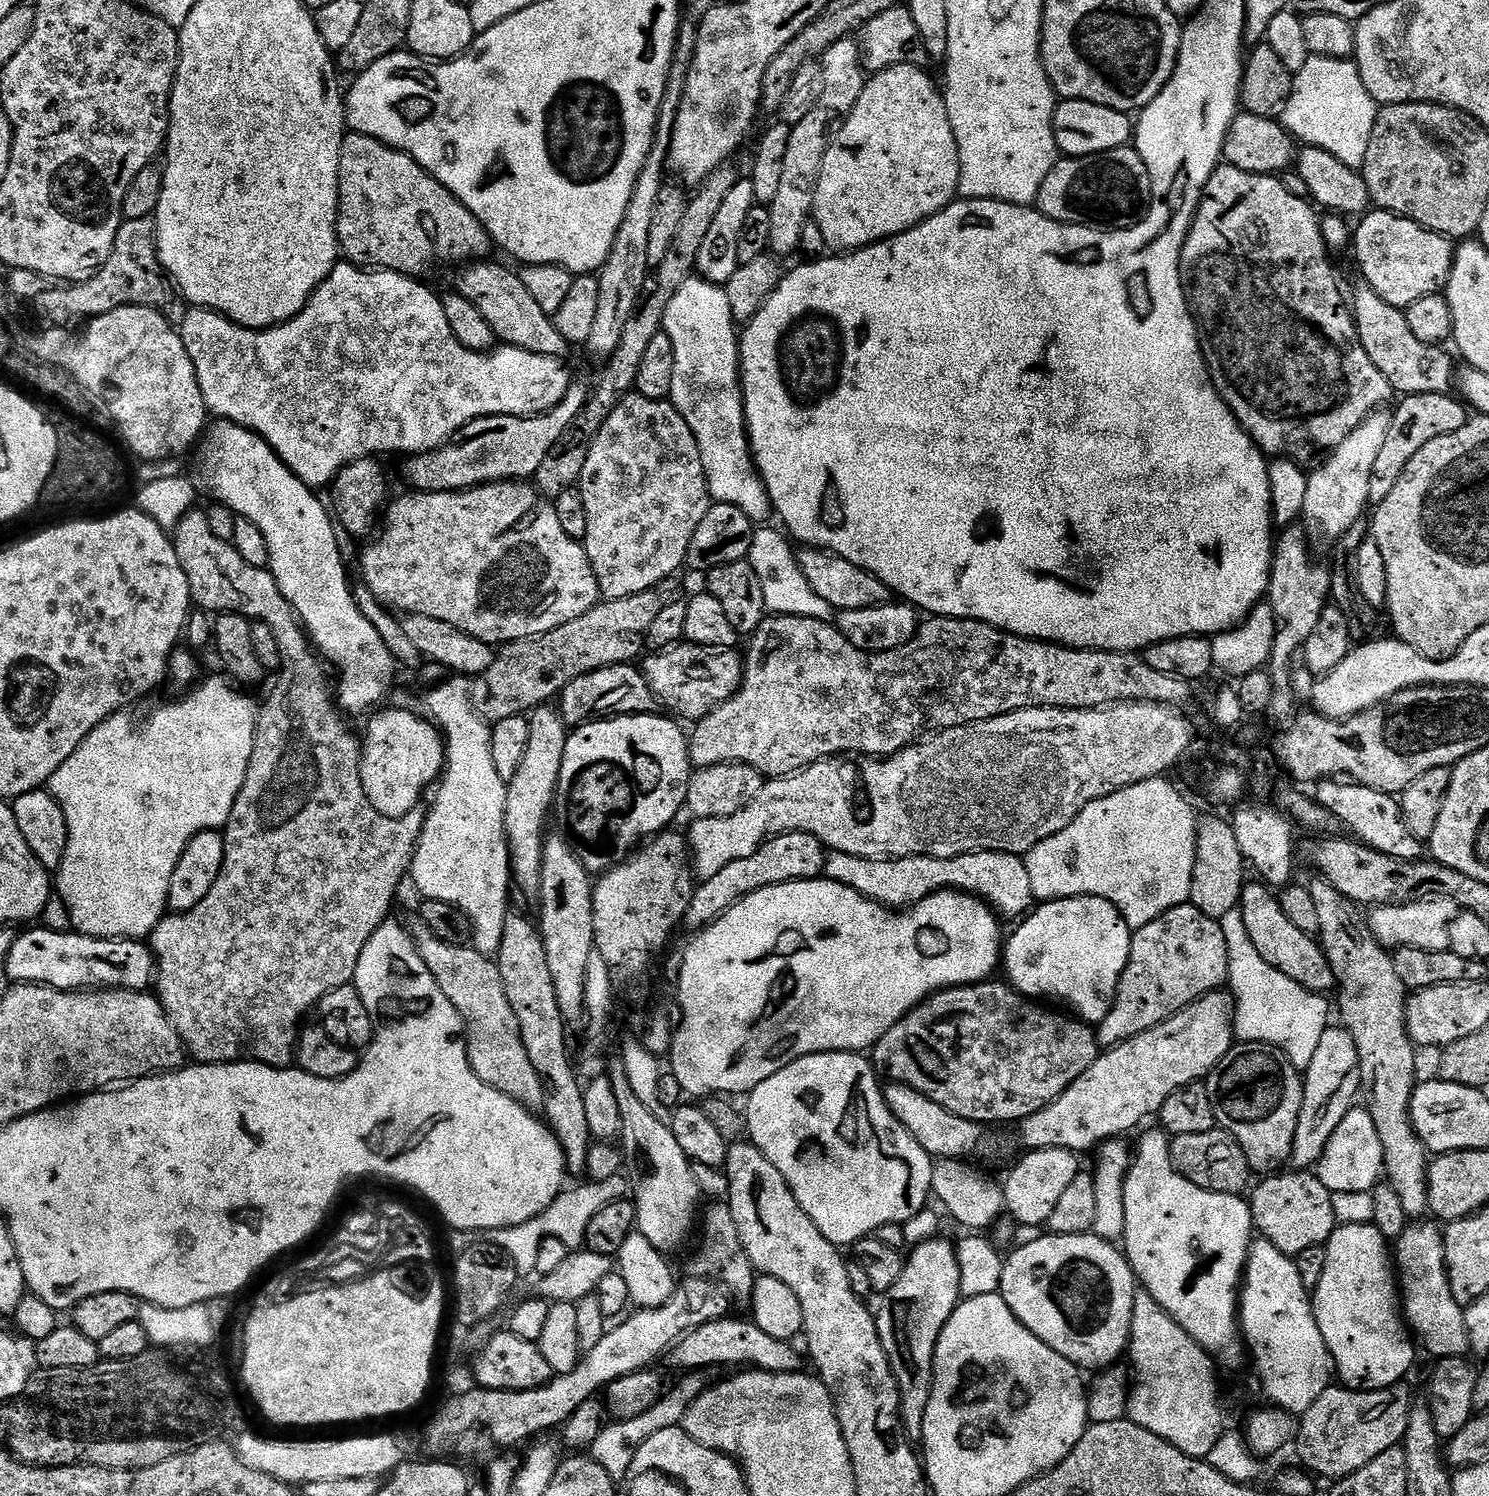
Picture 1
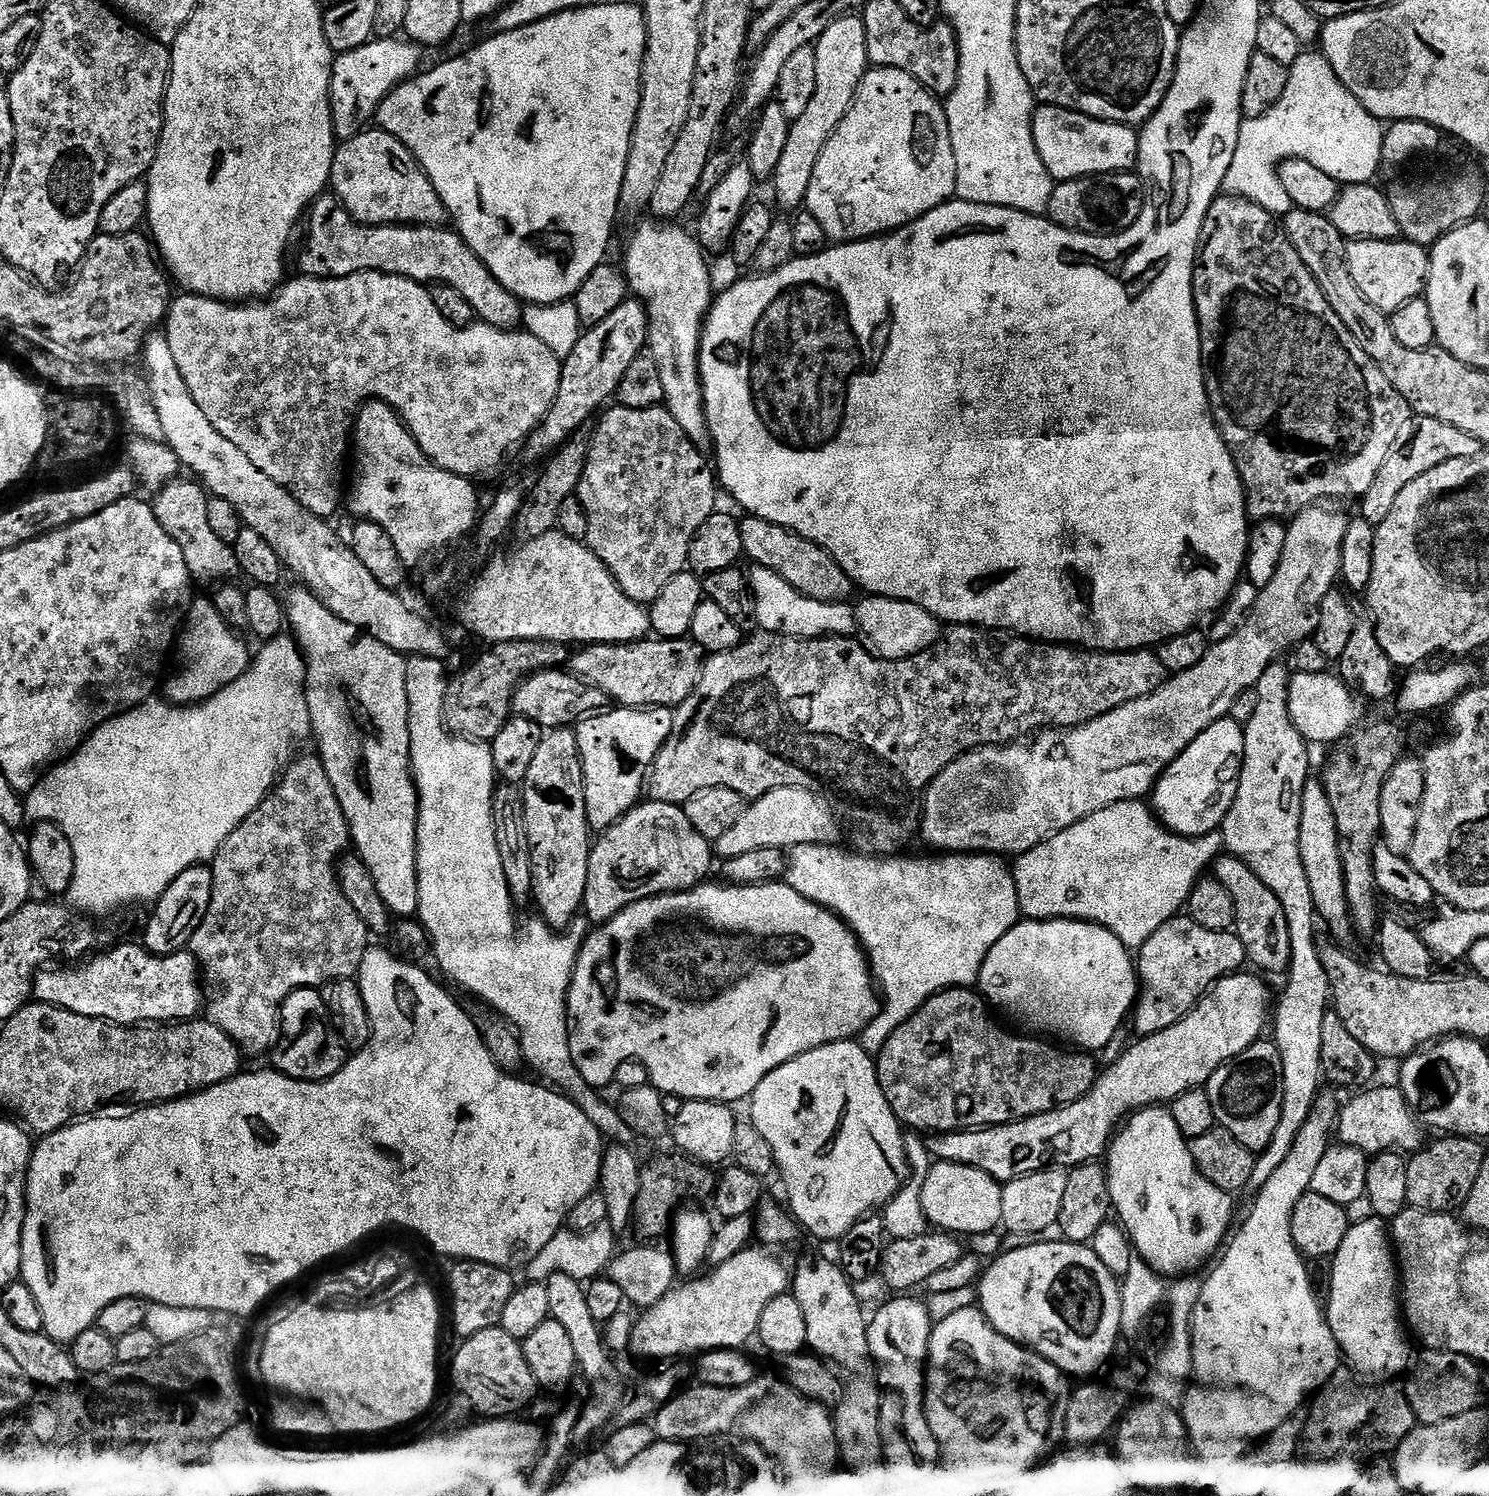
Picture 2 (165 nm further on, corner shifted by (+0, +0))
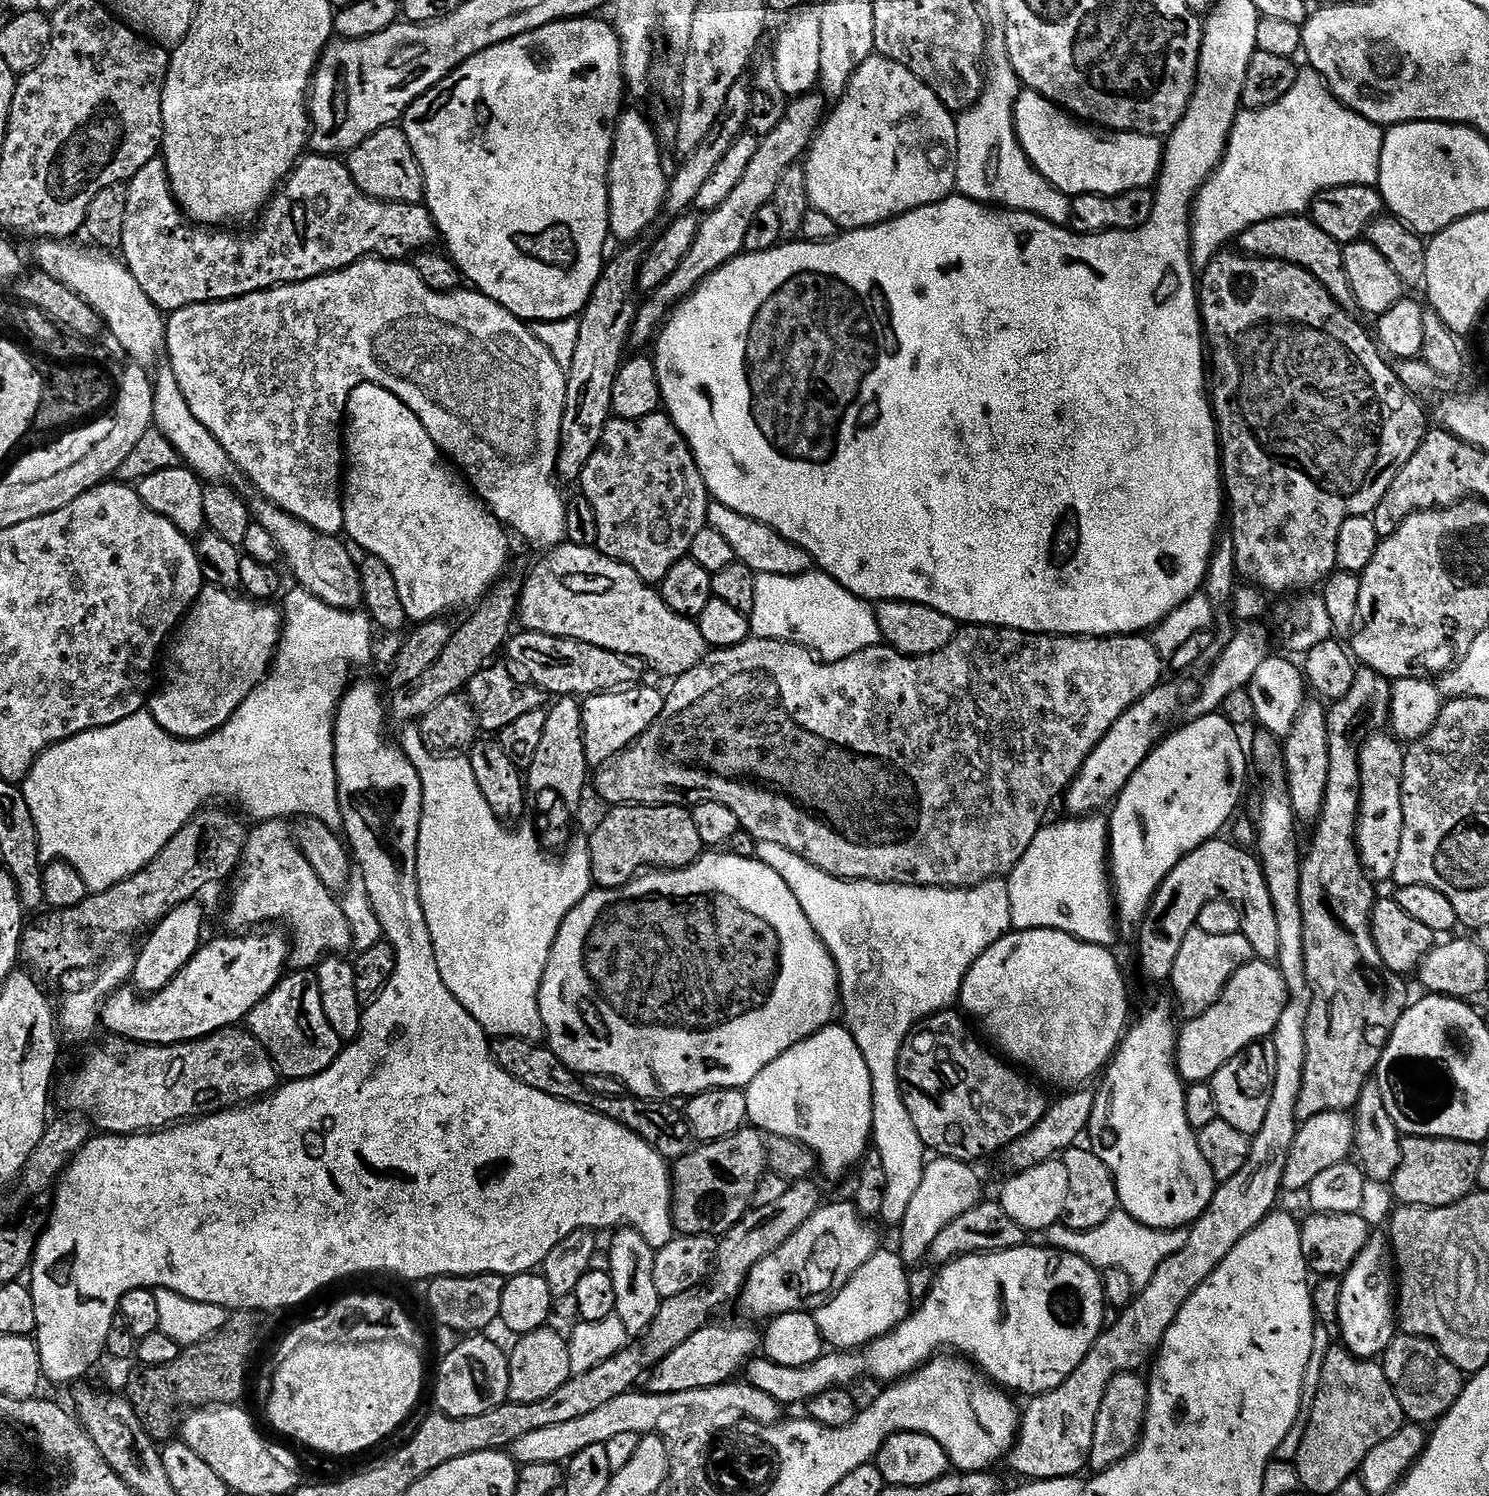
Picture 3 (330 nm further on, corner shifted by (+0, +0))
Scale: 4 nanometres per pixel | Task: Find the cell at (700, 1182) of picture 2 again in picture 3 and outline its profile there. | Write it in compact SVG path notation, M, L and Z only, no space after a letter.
M745 1126L730 1134L730 1138L718 1138L709 1144L693 1147L681 1160L671 1165L672 1178L672 1227L682 1236L710 1236L717 1238L731 1228L753 1207L755 1191L764 1174L769 1171L765 1133L755 1126Z

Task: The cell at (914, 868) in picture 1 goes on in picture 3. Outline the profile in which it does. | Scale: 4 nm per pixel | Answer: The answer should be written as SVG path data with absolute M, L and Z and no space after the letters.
M778 842L757 843L755 859L762 861L766 866L770 866L770 870L774 870L774 874L778 874L778 878L782 878L782 882L786 882L786 886L790 886L794 898L798 898L798 906L802 906L802 914L806 914L806 918L810 918L810 926L814 926L814 930L822 938L826 950L830 950L830 954L836 963L838 978L840 979L838 1008L842 1016L844 1012L842 1024L852 1035L854 1042L858 1042L858 1050L862 1050L862 1058L866 1058L866 1070L870 1070L870 1090L872 1091L871 1143L878 1150L878 1155L882 1157L882 1170L886 1170L886 1198L882 1202L879 1219L881 1221L885 1220L886 1223L892 1224L892 1226L899 1226L903 1222L906 1210L909 1209L909 1203L913 1201L914 1194L917 1193L918 1186L922 1183L926 1165L926 1149L922 1138L918 1138L918 1130L914 1130L910 1110L906 1110L906 1102L902 1098L902 1086L898 1082L898 1058L901 1050L904 1049L905 1042L908 1040L908 1035L914 1031L916 1025L921 1020L928 1019L935 1012L951 1009L960 999L962 982L966 978L970 966L974 966L978 957L986 954L986 950L990 950L990 946L994 946L994 942L998 942L1013 931L1012 919L1010 918L1010 890L1008 889L1007 879L987 880L981 884L975 884L973 888L927 888L917 884L883 884L877 880L843 880L818 870L818 866L806 862L806 858L794 854L794 850L786 850L786 846L778 846Z

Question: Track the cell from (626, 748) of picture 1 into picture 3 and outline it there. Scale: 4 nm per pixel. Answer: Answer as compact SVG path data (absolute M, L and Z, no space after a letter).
M629 686L614 692L601 692L583 701L584 749L589 765L603 766L619 756L662 714L665 693L656 688L640 687Z

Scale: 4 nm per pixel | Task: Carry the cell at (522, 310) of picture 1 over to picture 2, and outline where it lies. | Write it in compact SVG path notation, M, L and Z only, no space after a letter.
M331 194L316 197L306 216L308 237L300 252L299 275L313 280L346 278L359 272L401 276L415 284L454 286L465 296L476 320L495 328L512 330L521 323L522 301L466 246L460 233L448 226L431 224L360 224Z

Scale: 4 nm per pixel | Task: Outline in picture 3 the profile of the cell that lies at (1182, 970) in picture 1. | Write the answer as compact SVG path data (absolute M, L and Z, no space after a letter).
M1198 927L1190 929L1177 943L1174 970L1170 977L1179 1015L1184 1015L1183 1019L1189 1021L1206 1014L1206 1010L1210 1010L1210 1006L1220 1000L1224 988L1235 972L1253 958L1250 942L1241 931L1234 934L1206 934L1206 930Z

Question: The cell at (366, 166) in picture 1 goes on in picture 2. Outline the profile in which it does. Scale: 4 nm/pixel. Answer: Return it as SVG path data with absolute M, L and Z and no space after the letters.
M362 130L356 136L343 141L337 147L332 163L331 195L340 201L340 205L348 211L360 224L431 224L440 226L449 219L446 206L434 190L420 164L412 156L412 152L394 134L379 130Z

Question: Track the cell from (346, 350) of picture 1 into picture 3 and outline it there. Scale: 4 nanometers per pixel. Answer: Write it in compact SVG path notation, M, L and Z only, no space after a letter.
M365 258L357 260L356 263L351 264L349 268L344 268L340 272L325 272L323 276L315 276L314 278L303 280L297 284L281 284L278 288L267 288L264 292L246 294L245 296L239 296L236 300L220 300L216 304L195 304L194 306L186 306L182 310L171 313L166 320L168 325L168 350L166 360L167 363L171 364L174 370L174 378L178 378L178 386L186 398L186 406L190 406L190 414L194 414L194 418L198 418L198 422L202 422L202 426L206 426L206 430L210 430L210 434L214 434L214 438L218 438L222 450L226 450L226 454L230 454L230 458L235 462L237 469L244 473L247 483L249 485L253 484L253 486L256 487L255 491L263 496L264 499L272 501L277 508L281 508L283 512L288 512L294 518L306 522L306 526L310 526L322 534L339 537L341 533L344 532L342 473L345 471L346 461L342 455L342 425L346 420L344 411L348 405L348 396L352 392L352 389L356 388L359 384L377 384L386 390L390 390L390 394L394 394L406 406L410 406L410 410L414 410L414 414L422 422L422 426L426 426L430 438L434 438L434 442L440 447L441 453L463 473L472 491L487 504L489 512L491 512L501 524L507 526L513 533L516 531L522 539L529 540L534 547L544 548L540 550L558 548L561 544L565 543L566 540L566 500L565 497L560 497L560 488L552 481L552 475L554 475L555 472L557 475L558 465L562 460L560 454L560 435L562 434L562 410L566 406L566 386L568 385L566 369L554 360L554 354L535 337L533 329L529 327L525 321L520 320L514 314L510 314L510 310L498 306L498 302L486 298L481 292L475 290L464 291L465 290L435 292L426 286L426 282L422 282L422 278L418 278L418 274L412 269L411 263L389 262L379 258Z

